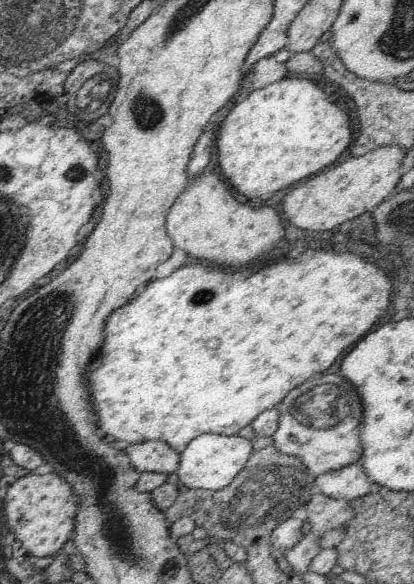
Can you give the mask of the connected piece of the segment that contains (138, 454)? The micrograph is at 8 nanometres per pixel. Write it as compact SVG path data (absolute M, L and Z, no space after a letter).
M163 440L129 446L127 456L137 472L161 472L161 474L173 474L179 468L181 458L181 454Z

